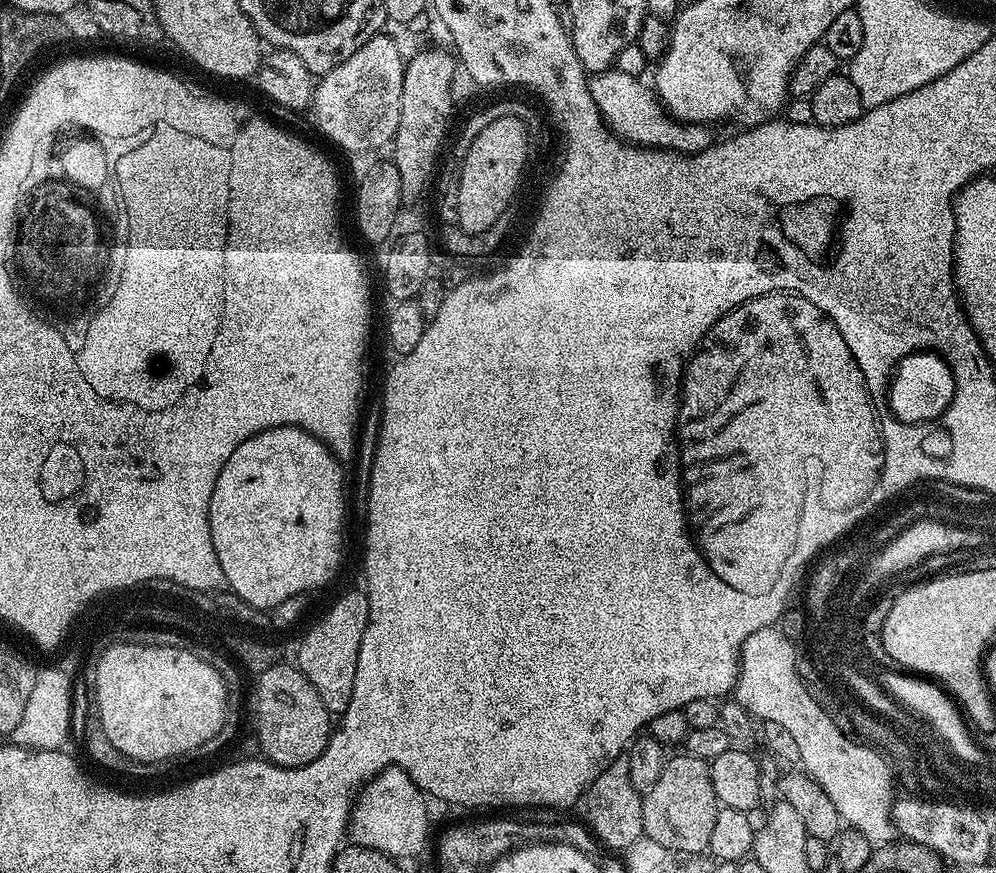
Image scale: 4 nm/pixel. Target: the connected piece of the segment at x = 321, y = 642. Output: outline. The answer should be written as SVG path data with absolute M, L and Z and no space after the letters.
M363 591L348 592L329 612L320 616L323 624L310 637L300 636L304 643L301 663L308 676L315 680L323 692L329 713L342 714L350 706L354 694L354 674L358 670L358 650L362 646L362 634L368 625L368 598Z

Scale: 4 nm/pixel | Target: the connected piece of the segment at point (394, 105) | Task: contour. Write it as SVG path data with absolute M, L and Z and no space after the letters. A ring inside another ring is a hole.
M376 33L345 62L323 73L320 78L322 82L319 81L314 88L314 101L310 108L314 110L319 130L338 147L354 154L387 147L396 136L402 108L402 78L406 58L402 56L397 42L385 34Z

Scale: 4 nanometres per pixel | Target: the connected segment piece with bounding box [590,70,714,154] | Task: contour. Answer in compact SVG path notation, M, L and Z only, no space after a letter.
M615 70L606 72L597 72L591 77L590 87L592 89L592 98L595 100L604 123L609 125L611 131L619 135L620 139L635 144L641 148L665 148L671 152L701 152L706 150L714 143L712 136L713 129L707 124L683 124L673 116L664 111L663 104L656 98L656 93L651 87L644 85L645 81L639 76L622 74Z

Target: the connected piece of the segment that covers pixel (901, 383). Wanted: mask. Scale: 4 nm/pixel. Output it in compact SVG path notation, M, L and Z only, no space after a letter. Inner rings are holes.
M916 352L898 363L889 383L889 395L883 400L884 411L897 422L897 427L910 431L942 426L954 406L955 388L953 374L940 356L933 352Z

